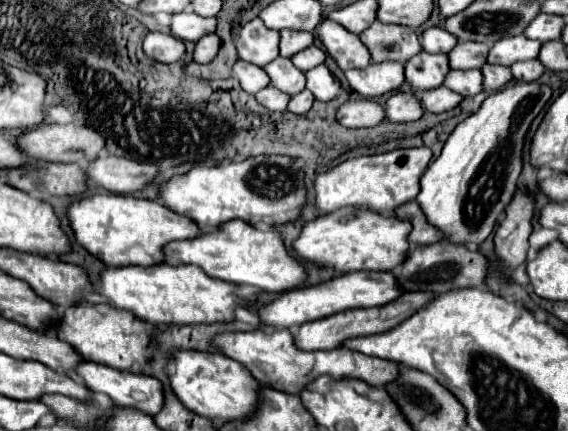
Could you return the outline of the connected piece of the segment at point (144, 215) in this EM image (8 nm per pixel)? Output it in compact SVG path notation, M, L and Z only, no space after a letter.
M96 194L76 200L66 208L76 242L106 266L150 266L164 260L162 248L172 240L200 234L192 220L162 208L156 200L134 198L130 194Z

